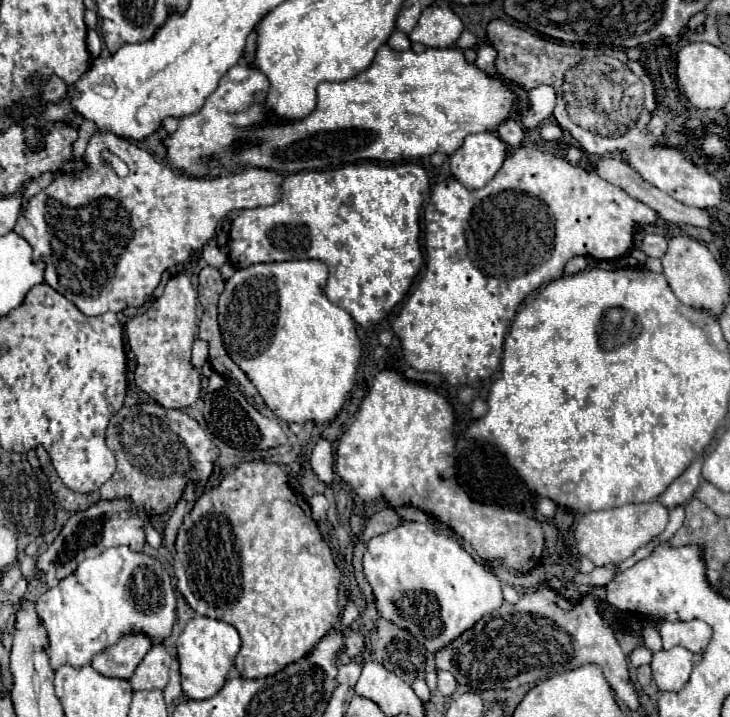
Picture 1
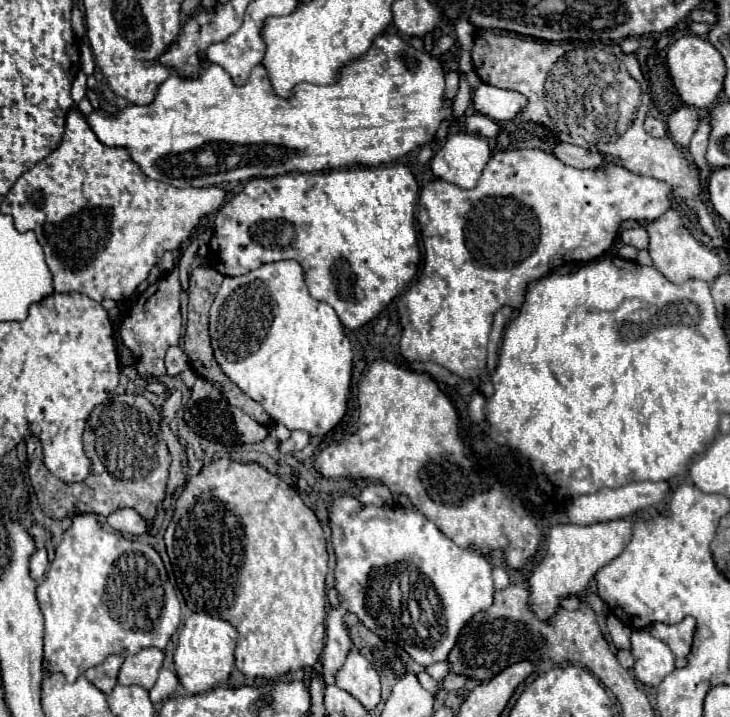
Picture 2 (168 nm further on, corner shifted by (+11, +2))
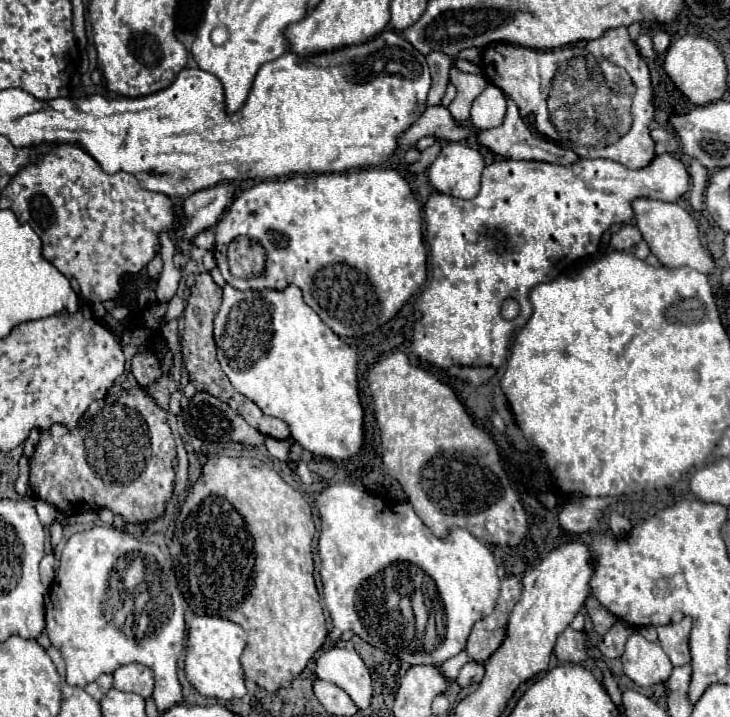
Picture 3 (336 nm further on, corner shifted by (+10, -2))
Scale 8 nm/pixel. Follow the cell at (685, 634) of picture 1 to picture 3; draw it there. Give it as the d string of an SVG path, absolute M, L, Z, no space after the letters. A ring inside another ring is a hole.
M686 616L678 624L658 626L658 642L672 660L674 666L684 666L690 662L690 650L688 650L688 638L690 638L692 620Z

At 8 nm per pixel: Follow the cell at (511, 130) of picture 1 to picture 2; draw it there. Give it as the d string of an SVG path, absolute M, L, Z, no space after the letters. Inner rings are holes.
M473 114L473 116L465 118L465 130L471 134L477 134L477 136L495 138L501 128L491 118L487 118L483 114Z

